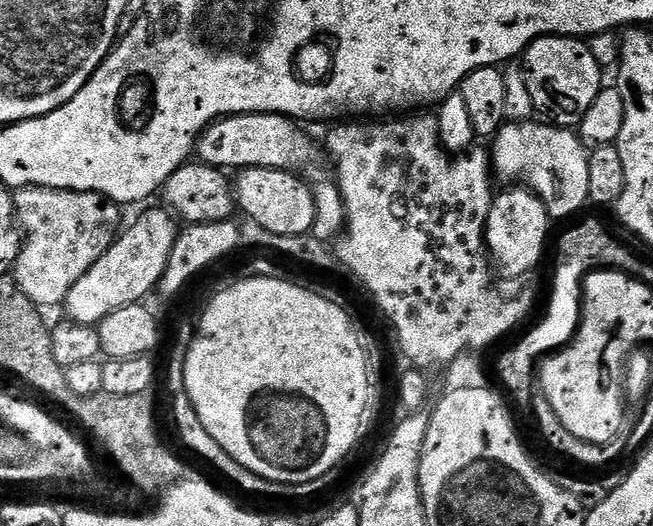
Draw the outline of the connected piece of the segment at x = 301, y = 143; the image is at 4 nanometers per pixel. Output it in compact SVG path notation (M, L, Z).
M278 112L222 116L200 135L194 152L199 163L208 164L211 168L280 168L284 172L299 173L300 168L308 168L316 160L316 144L300 128L303 127L297 121Z

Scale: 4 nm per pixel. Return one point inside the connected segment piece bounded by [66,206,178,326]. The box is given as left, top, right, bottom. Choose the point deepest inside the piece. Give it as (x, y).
(137, 259)

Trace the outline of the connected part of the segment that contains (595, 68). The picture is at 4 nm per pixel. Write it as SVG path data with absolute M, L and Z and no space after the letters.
M540 36L524 49L523 60L524 81L526 90L530 90L533 109L553 125L571 130L579 126L602 87L602 70L591 47L575 36Z

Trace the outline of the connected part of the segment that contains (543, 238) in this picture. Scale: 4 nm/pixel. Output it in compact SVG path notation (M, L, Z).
M508 186L505 192L493 199L490 206L490 214L486 222L484 231L484 242L486 245L487 255L491 263L497 269L501 268L508 276L524 276L527 272L532 272L540 264L540 259L544 256L544 243L548 240L548 224L550 217L547 207L540 201L531 188L527 186Z

